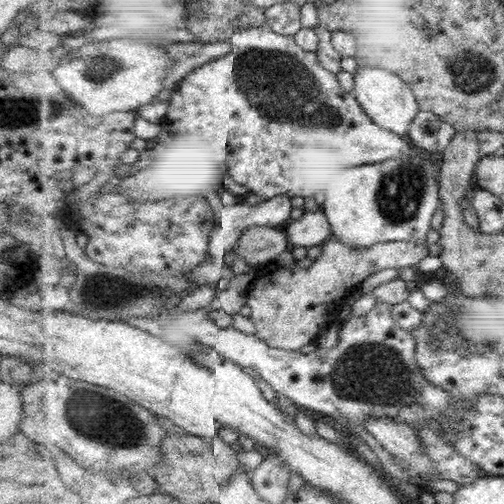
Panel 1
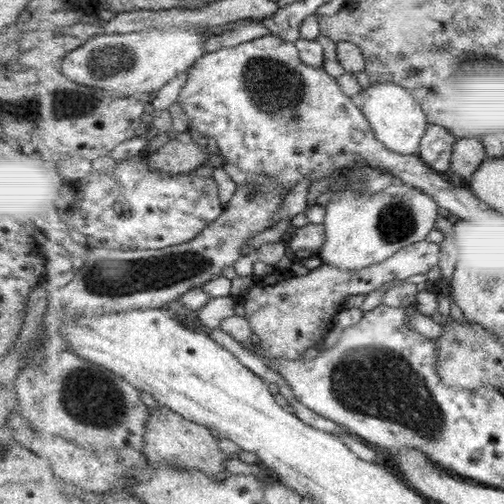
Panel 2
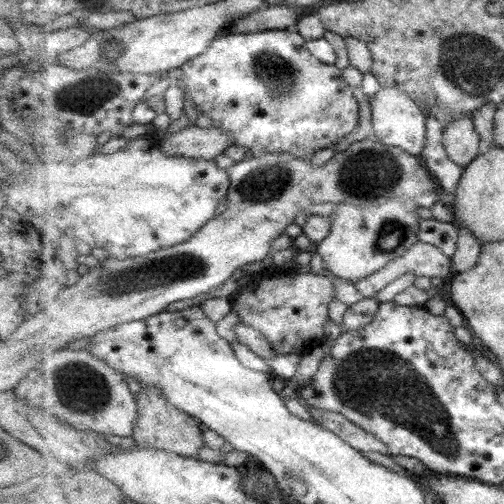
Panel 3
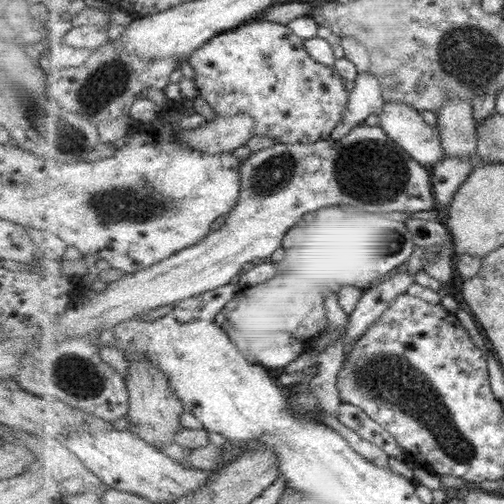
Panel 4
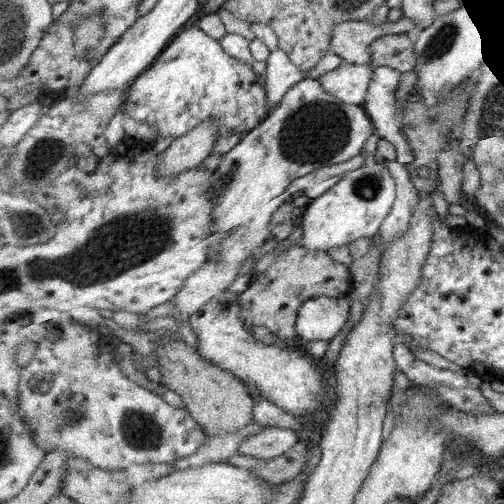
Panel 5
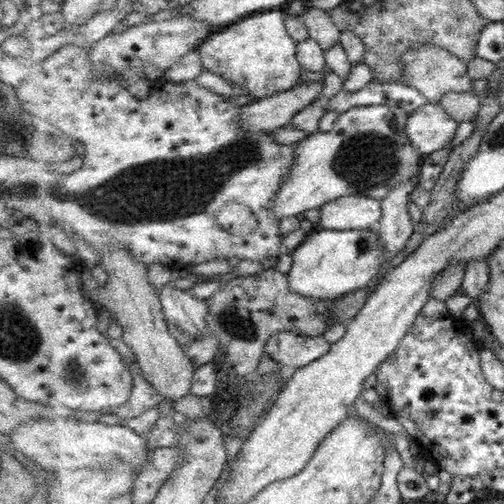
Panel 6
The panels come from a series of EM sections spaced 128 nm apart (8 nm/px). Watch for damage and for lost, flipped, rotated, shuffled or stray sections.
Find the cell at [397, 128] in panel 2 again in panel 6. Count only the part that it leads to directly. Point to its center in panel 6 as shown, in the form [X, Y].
[430, 128]

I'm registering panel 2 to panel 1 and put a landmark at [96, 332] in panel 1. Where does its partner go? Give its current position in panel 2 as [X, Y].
[102, 316]

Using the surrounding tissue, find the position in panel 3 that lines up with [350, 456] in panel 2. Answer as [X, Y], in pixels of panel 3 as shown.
[349, 457]

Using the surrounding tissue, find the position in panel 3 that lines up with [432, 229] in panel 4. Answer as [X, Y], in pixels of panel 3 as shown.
[432, 227]

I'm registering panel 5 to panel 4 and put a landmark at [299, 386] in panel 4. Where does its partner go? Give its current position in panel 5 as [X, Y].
[352, 350]

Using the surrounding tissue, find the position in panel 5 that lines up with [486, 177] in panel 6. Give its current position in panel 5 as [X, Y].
[426, 100]

